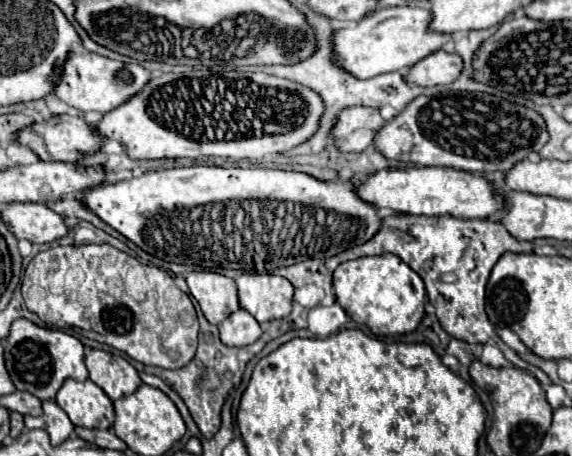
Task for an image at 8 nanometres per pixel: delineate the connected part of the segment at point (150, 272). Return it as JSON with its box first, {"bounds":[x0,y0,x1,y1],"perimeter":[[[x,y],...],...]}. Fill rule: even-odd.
{"bounds":[23,244,199,370],"perimeter":[[[109,244],[55,245],[39,252],[27,266],[23,278],[23,300],[31,312],[35,312],[49,326],[75,326],[93,330],[107,338],[107,344],[125,352],[133,360],[177,370],[187,366],[197,350],[199,322],[191,298],[179,290],[175,280],[157,266],[141,264],[137,258],[109,246]]]}

